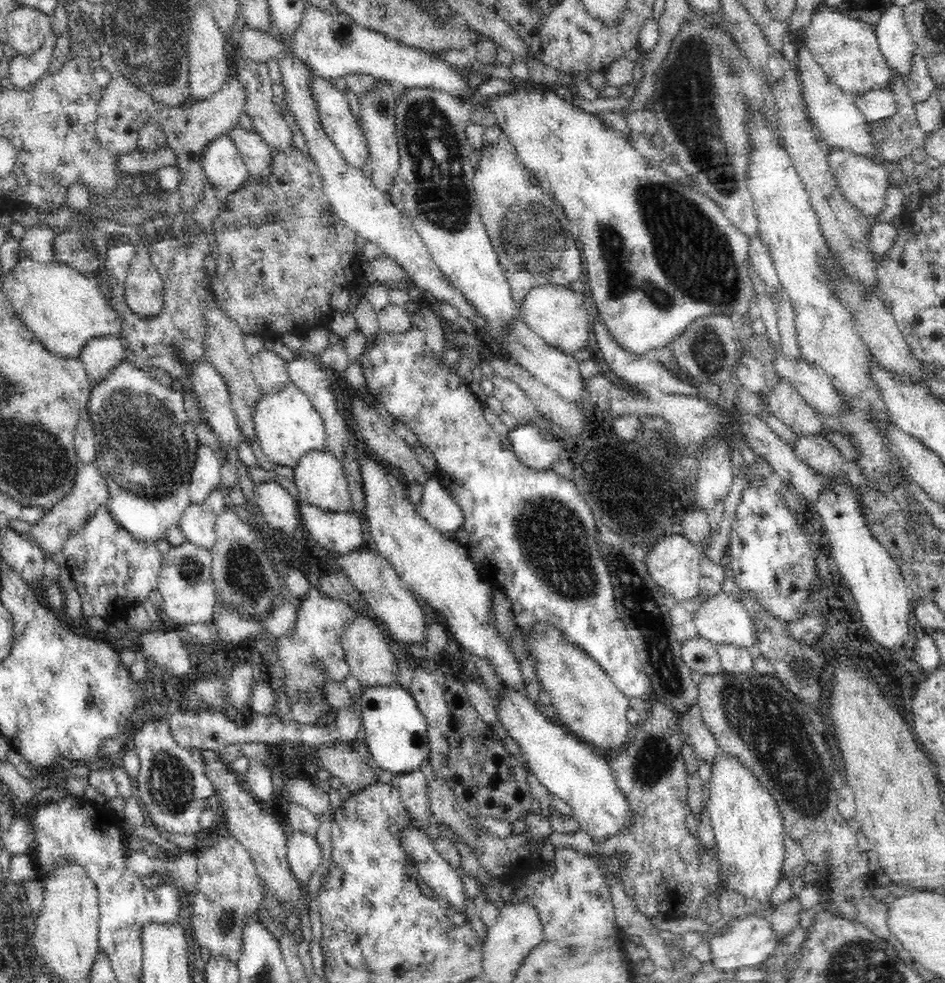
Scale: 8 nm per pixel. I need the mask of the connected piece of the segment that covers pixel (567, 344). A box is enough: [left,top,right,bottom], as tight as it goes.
[519,284,590,354]

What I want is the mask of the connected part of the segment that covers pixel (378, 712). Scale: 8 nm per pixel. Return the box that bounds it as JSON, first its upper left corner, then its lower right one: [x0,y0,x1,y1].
[358,684,431,776]

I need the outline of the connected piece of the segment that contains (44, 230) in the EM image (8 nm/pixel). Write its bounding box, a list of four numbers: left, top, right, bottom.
[20,225,56,263]

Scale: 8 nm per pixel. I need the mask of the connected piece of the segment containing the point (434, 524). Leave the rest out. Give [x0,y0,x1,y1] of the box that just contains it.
[413,475,463,543]

